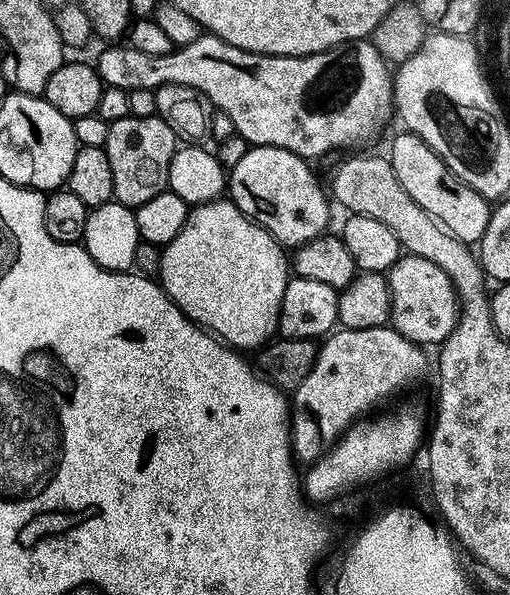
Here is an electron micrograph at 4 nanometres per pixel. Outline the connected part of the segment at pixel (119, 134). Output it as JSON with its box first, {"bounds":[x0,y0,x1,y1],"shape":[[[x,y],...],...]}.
{"bounds":[106,114,180,208],"shape":[[[157,114],[152,116],[127,115],[109,123],[106,153],[108,166],[112,166],[113,199],[129,208],[144,206],[156,194],[167,191],[168,166],[172,166],[174,153],[180,147],[172,126],[161,120]]]}

